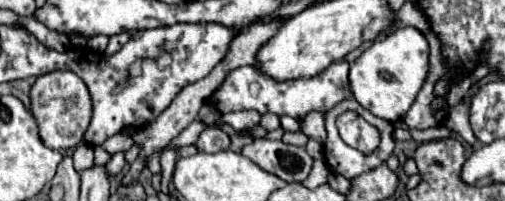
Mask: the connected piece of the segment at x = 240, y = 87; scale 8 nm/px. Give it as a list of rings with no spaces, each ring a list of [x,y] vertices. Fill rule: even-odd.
[[[336,61],[328,69],[324,69],[318,77],[312,79],[298,79],[298,81],[284,81],[278,83],[270,77],[266,77],[258,67],[254,65],[244,65],[234,71],[230,71],[222,83],[212,95],[212,103],[220,113],[228,111],[244,111],[244,109],[254,109],[260,115],[264,113],[276,113],[276,115],[290,115],[302,121],[306,113],[310,111],[328,111],[336,103],[348,99],[350,93],[350,83],[348,83],[348,61]]]

